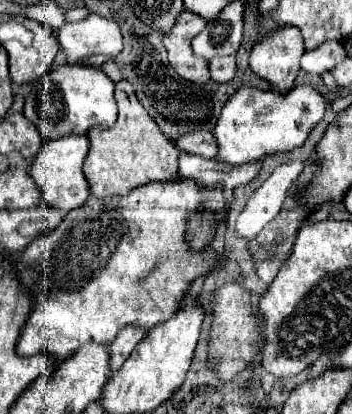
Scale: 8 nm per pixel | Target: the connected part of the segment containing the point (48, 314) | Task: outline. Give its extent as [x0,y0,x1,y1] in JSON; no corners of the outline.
[17,179,229,361]

